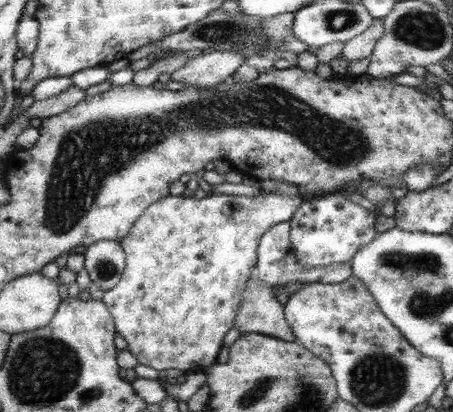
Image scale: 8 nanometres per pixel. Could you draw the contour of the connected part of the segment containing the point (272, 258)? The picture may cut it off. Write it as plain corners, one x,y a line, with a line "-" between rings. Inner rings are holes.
281,222
269,228
263,236
260,237
260,243
257,244
257,259
254,276
271,288
275,285
285,285
294,281
305,284
336,284
351,276
349,262
333,262
322,266
304,266
298,264
295,252
290,244
290,225
288,222

